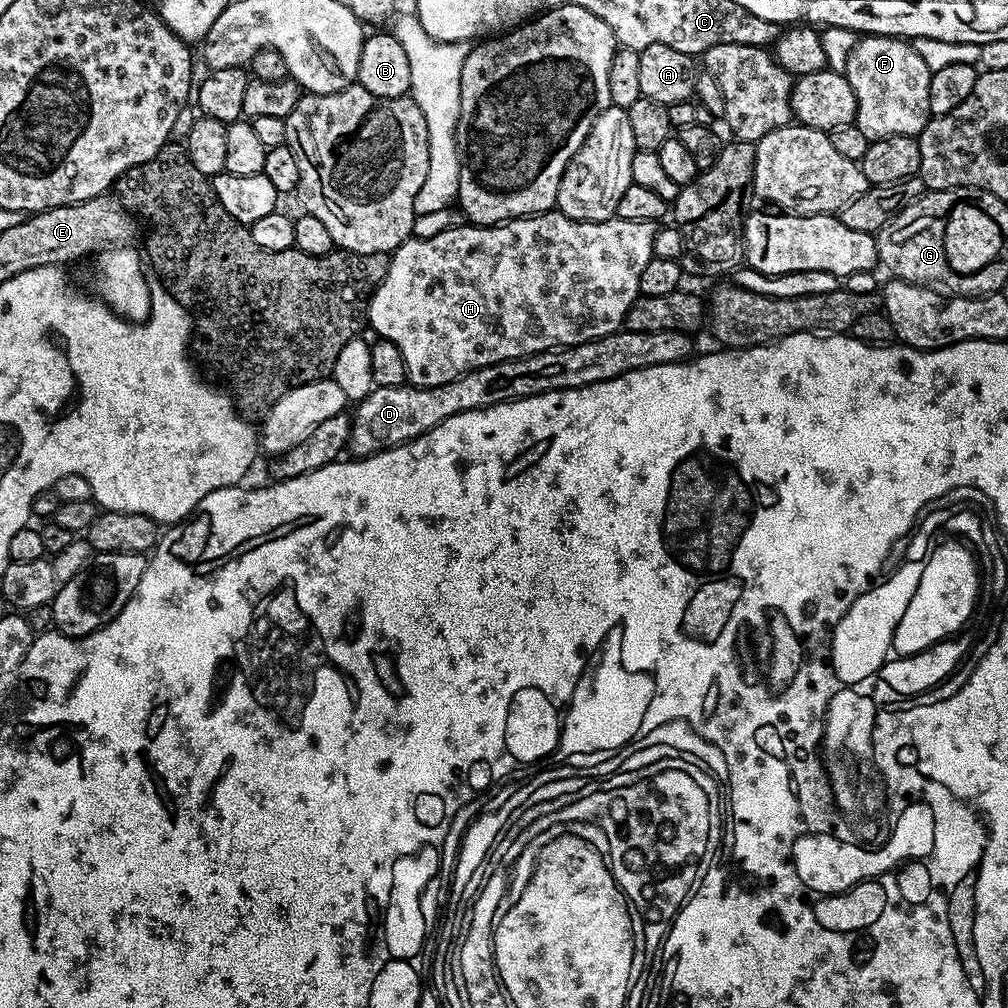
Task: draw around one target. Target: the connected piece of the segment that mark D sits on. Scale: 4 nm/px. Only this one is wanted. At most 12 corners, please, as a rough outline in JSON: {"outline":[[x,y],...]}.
{"outline":[[621,330],[442,386],[373,387],[347,451],[372,456],[459,412],[693,355],[689,333]]}

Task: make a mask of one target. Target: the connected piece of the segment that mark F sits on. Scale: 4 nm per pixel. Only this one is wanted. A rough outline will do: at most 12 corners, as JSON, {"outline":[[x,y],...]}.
{"outline":[[864,34],[842,71],[869,142],[919,137],[932,71],[898,36]]}

